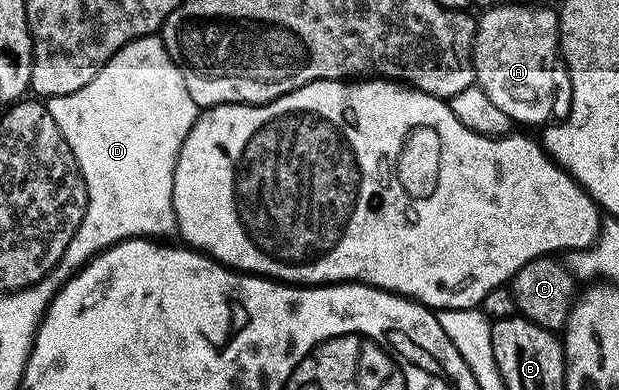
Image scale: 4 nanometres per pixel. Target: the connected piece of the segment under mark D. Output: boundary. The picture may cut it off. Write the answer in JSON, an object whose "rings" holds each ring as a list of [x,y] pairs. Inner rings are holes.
{"rings":[[[153,37],[151,39],[134,40],[130,45],[122,48],[104,66],[102,73],[98,73],[98,77],[94,77],[94,81],[90,81],[90,85],[86,85],[86,89],[66,97],[47,100],[47,104],[54,121],[58,121],[58,129],[62,129],[62,137],[66,137],[70,149],[74,149],[74,157],[82,169],[84,180],[88,186],[88,195],[165,195],[170,202],[174,201],[178,182],[178,170],[176,171],[176,167],[179,168],[181,166],[180,154],[184,148],[186,137],[190,137],[190,133],[194,129],[194,125],[197,119],[200,118],[202,111],[201,108],[197,107],[194,97],[190,97],[190,89],[186,89],[186,81],[182,77],[178,65],[165,49],[163,38]]]}

